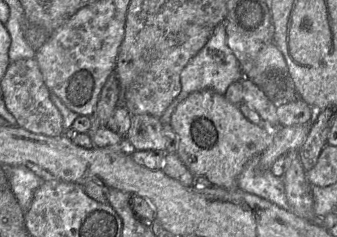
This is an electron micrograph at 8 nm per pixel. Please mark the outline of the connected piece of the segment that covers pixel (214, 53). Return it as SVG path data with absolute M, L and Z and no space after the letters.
M223 21L214 28L212 35L203 48L182 69L180 75L181 91L160 117L161 122L170 125L175 108L192 92L211 89L219 94L225 94L228 87L239 81L243 76L239 60L227 45L227 34L225 22Z

